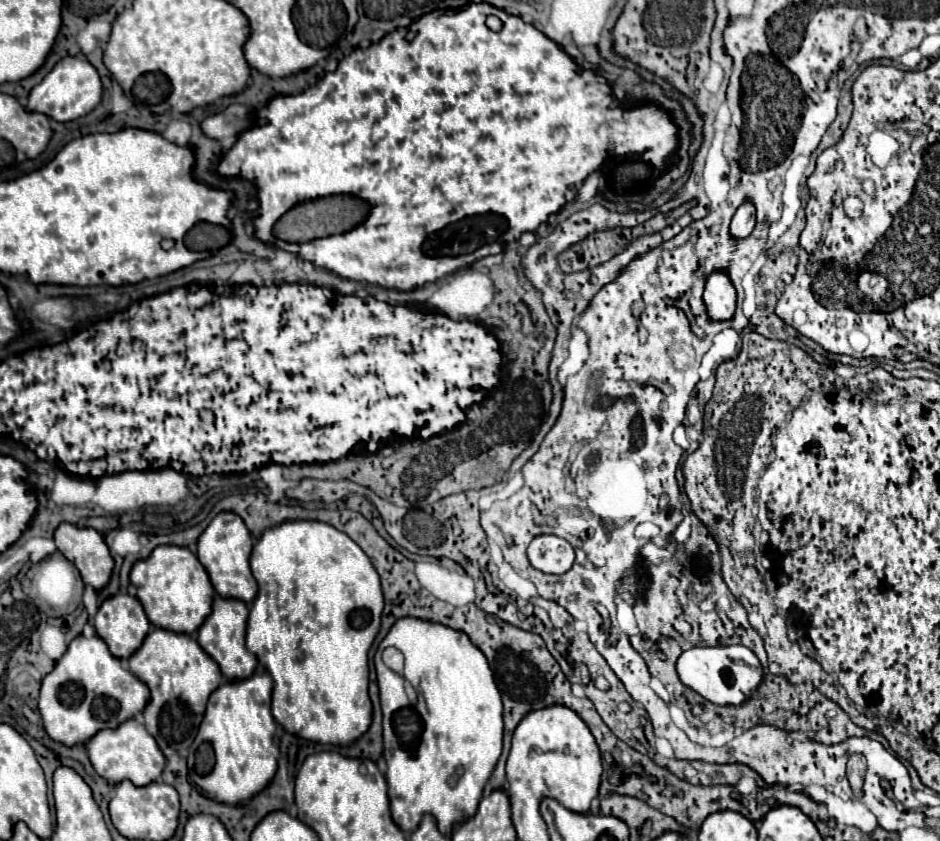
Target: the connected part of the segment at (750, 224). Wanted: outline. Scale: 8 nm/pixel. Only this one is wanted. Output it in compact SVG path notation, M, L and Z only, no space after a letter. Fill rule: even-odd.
M745 202L737 208L731 226L729 226L729 234L739 240L739 238L747 238L755 228L755 208L751 202Z

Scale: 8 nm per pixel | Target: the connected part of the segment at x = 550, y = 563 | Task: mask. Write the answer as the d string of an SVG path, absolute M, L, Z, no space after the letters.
M553 534L535 536L527 548L527 556L533 568L547 574L565 574L575 562L573 546Z

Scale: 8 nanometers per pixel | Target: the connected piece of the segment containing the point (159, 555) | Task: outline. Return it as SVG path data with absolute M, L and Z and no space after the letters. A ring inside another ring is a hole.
M157 546L147 560L135 562L131 584L137 588L137 598L143 604L149 622L157 628L169 628L171 632L197 632L201 620L209 616L215 598L211 580L197 556L191 554L189 548L179 546Z

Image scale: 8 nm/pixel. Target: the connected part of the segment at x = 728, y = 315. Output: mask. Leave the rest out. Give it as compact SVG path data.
M713 270L707 276L703 300L705 300L707 316L711 320L721 322L721 320L731 320L735 316L737 292L725 270Z

